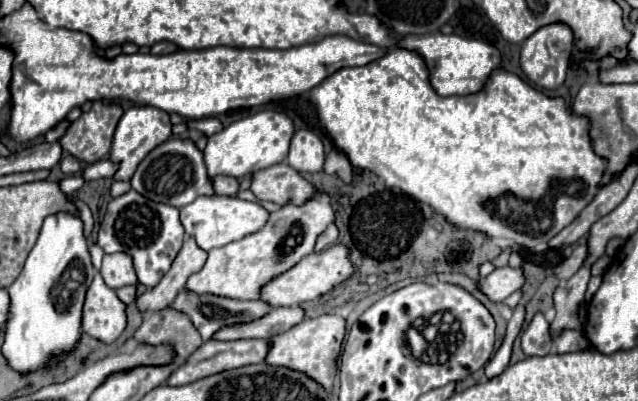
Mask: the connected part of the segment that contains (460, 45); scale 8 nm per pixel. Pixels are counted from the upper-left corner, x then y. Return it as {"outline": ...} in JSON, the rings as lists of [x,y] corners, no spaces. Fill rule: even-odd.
{"outline":[[[431,33],[421,37],[407,35],[401,39],[401,45],[419,51],[425,57],[427,67],[431,71],[431,85],[441,95],[465,95],[479,91],[489,79],[489,73],[497,69],[501,61],[501,55],[493,45],[477,39],[465,39],[459,35],[443,35],[443,33]]]}

